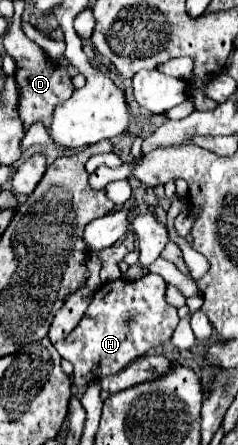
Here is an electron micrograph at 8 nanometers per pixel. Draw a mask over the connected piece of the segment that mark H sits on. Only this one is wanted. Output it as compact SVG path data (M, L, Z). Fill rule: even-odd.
M146 274L138 281L120 278L106 282L94 292L80 324L66 340L54 344L58 354L74 366L74 384L86 386L92 380L104 378L104 374L116 374L116 370L122 370L128 362L172 338L178 314L176 308L164 300L164 290L166 282L160 276Z

